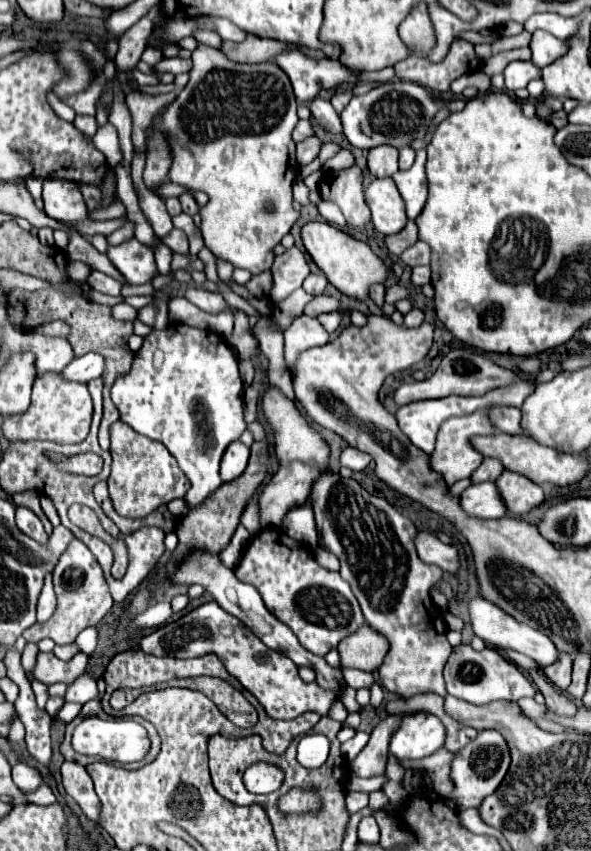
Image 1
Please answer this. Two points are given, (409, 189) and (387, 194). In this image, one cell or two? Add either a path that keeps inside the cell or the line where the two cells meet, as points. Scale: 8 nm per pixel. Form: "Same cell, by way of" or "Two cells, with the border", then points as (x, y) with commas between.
Two cells, with the border (392, 178), (394, 180), (394, 183), (396, 183), (396, 187), (398, 188), (398, 191), (400, 192), (402, 199), (404, 199), (406, 213), (409, 220)

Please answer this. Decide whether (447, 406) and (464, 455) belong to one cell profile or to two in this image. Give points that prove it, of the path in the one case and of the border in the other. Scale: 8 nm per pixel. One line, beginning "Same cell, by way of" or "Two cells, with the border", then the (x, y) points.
Two cells, with the border (430, 456), (434, 452), (436, 437), (444, 421), (452, 417), (474, 414), (476, 411), (485, 409), (487, 406)

